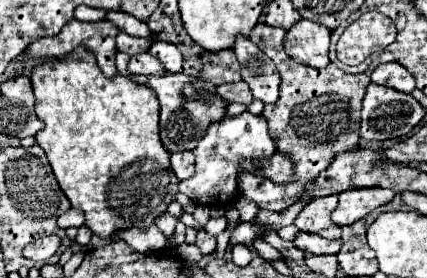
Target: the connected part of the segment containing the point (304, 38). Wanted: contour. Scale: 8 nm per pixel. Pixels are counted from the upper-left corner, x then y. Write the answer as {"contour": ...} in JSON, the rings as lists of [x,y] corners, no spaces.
{"contour":[[[300,19],[286,31],[284,49],[296,61],[310,67],[326,67],[328,59],[328,43],[330,43],[330,29],[320,23]]]}

